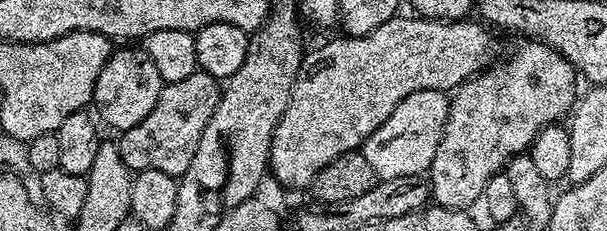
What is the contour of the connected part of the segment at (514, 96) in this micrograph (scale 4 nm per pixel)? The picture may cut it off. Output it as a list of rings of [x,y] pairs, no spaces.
[[[526,38],[518,43],[522,44],[511,50],[507,60],[499,59],[486,71],[479,72],[459,88],[453,89],[444,134],[440,138],[440,146],[436,146],[428,173],[430,194],[437,207],[473,209],[473,204],[481,201],[490,179],[503,171],[514,157],[523,155],[546,127],[557,125],[562,120],[561,116],[569,117],[575,107],[580,92],[580,76],[574,65],[554,48],[538,40]]]

